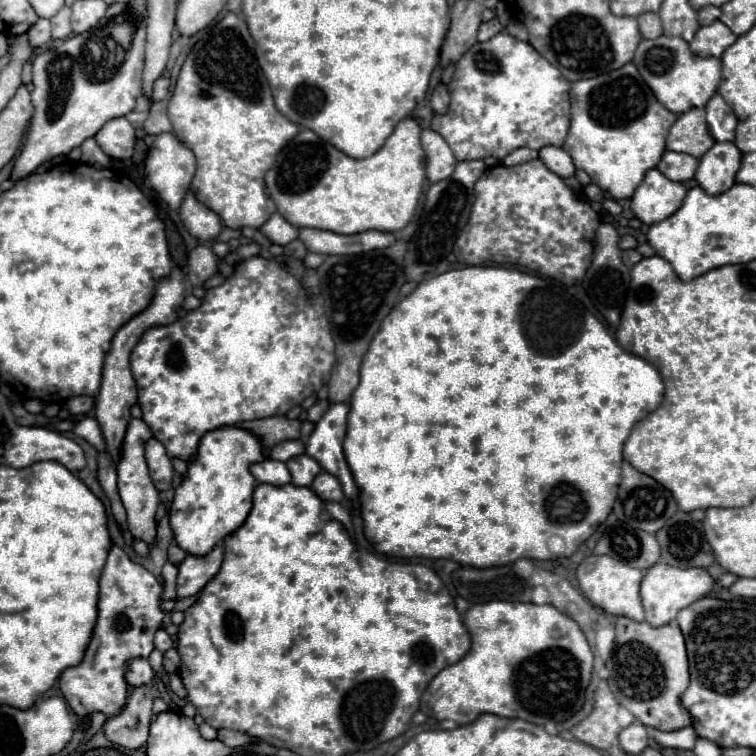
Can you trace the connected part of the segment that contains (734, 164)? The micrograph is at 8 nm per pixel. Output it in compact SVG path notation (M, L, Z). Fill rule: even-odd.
M716 143L702 155L694 179L708 195L726 193L736 183L740 161L742 153L734 143Z

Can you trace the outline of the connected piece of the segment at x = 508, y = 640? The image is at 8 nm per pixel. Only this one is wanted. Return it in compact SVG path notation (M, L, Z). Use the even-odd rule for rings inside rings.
M492 597L478 600L480 602L472 603L470 609L464 613L464 625L470 633L472 649L464 659L448 665L442 673L438 673L438 677L432 679L420 699L420 711L438 721L452 719L458 725L474 723L484 713L508 719L524 719L534 725L546 725L548 721L562 723L576 715L584 705L584 695L594 663L594 655L584 633L578 629L574 631L574 635L566 635L566 631L578 627L578 623L565 613L560 613L551 604L534 603L532 597L528 603Z

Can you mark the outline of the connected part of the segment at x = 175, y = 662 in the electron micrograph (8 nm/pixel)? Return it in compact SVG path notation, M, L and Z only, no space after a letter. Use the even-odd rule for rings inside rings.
M174 645L172 649L168 649L164 653L164 669L166 669L166 673L176 673L178 667L180 667L180 655L178 655L176 645Z

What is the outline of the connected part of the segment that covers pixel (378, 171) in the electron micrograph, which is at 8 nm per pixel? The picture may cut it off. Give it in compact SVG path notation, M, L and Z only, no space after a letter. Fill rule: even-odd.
M412 117L402 119L378 153L366 159L352 159L316 133L302 129L280 151L274 167L266 173L268 195L274 203L278 199L278 213L294 227L312 227L342 235L372 229L396 233L410 223L422 193L426 163L420 133L422 129Z

